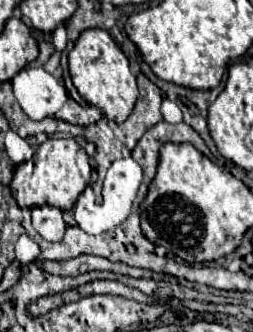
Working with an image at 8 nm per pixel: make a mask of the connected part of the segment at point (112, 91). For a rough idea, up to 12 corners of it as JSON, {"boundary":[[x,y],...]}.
{"boundary":[[100,28],[68,54],[78,94],[122,124],[138,86],[128,58]]}

